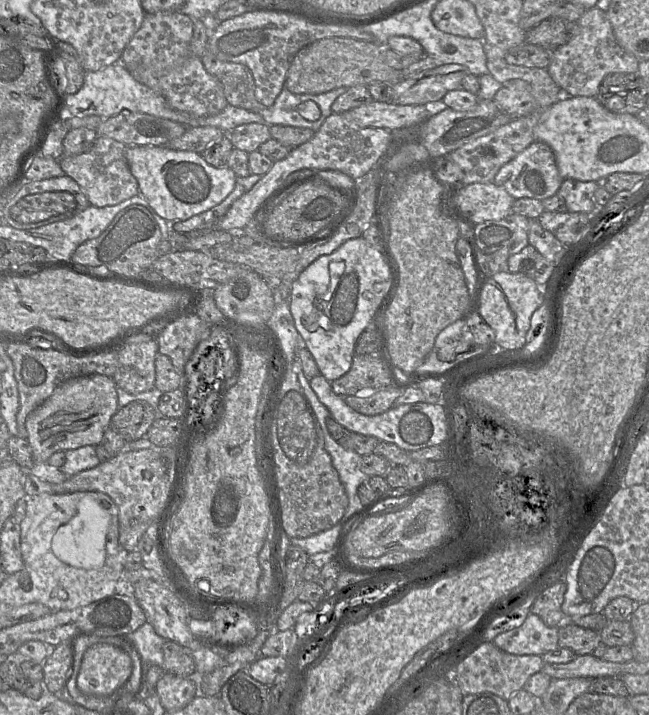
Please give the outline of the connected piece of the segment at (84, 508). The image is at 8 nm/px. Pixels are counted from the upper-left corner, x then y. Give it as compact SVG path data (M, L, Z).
M85 496L77 504L75 515L55 532L51 549L62 562L77 568L98 568L106 556L106 534L110 524L108 510L95 498Z

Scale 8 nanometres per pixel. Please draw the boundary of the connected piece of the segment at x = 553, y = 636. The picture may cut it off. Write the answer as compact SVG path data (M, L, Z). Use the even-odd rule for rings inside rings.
M530 613L520 627L499 634L493 643L509 654L542 656L559 647L558 627L548 627Z

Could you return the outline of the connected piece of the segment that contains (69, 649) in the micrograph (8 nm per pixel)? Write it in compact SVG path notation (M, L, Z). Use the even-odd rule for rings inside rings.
M63 643L50 649L43 665L43 684L53 694L60 694L73 674L73 646Z

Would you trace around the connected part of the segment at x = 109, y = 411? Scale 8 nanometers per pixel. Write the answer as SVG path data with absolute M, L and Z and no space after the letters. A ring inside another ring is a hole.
M94 374L62 381L26 419L27 440L34 464L47 462L57 451L98 445L119 408L116 384L112 377Z

